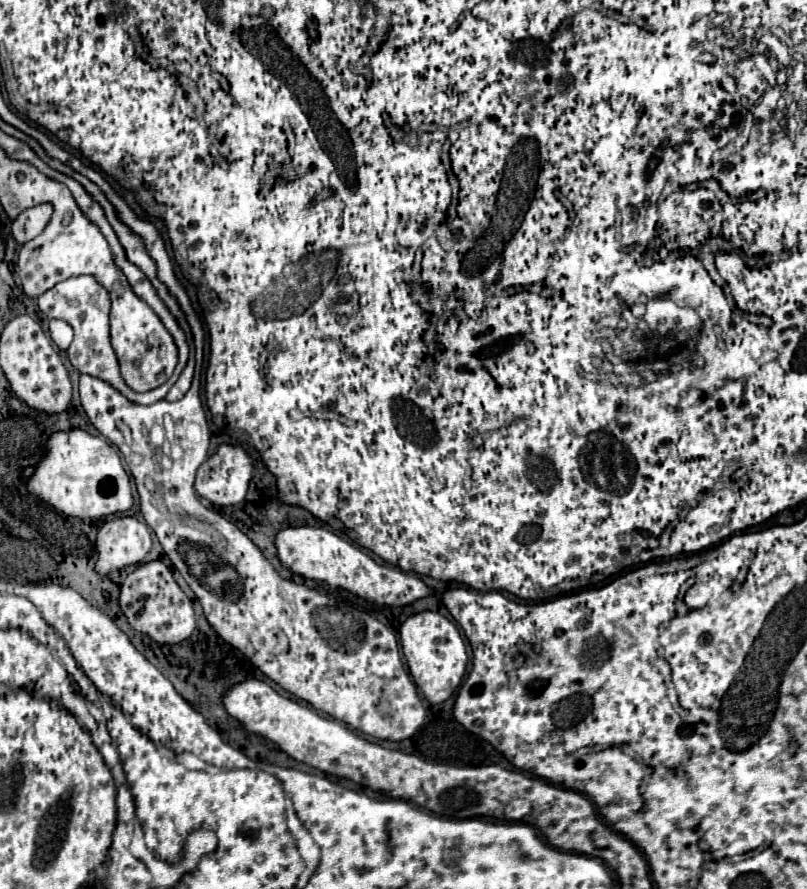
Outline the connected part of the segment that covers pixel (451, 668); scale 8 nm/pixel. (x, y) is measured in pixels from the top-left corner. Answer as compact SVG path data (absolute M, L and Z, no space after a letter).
M420 612L410 616L400 626L400 642L402 642L402 652L406 656L410 674L416 686L422 690L422 694L432 704L442 704L444 700L448 700L452 692L458 690L466 674L466 662L468 662L466 648L458 628L438 612Z

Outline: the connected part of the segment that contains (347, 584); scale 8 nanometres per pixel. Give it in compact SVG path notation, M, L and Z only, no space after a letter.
M322 526L284 528L276 534L274 546L284 570L306 580L326 582L330 588L344 588L346 592L352 592L368 602L380 602L382 606L406 606L434 592L416 573L404 572L391 565L378 564L362 550L342 540L334 531Z

